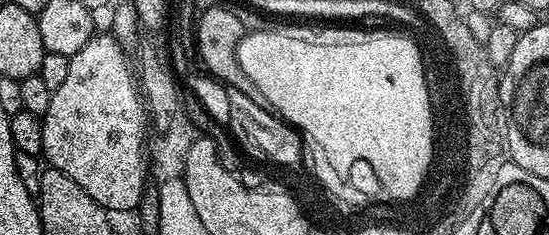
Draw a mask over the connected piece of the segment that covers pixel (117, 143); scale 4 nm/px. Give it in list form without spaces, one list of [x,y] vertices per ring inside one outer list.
[[[94,34],[75,54],[66,80],[53,92],[51,106],[43,117],[43,160],[46,165],[71,178],[75,186],[87,190],[99,207],[110,214],[137,210],[144,198],[145,170],[147,174],[147,142],[145,146],[145,124],[147,128],[147,109],[143,97],[135,83],[131,64],[125,61],[126,49],[117,43],[112,34]]]

